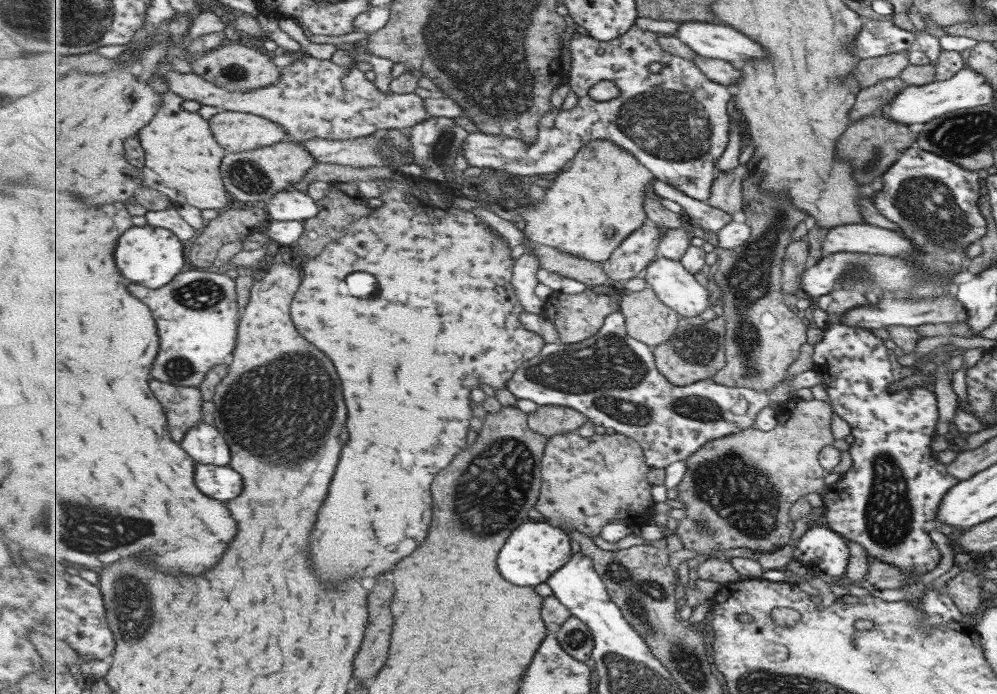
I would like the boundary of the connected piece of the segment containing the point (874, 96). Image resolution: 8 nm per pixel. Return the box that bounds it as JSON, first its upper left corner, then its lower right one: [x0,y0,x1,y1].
[850,76,907,122]

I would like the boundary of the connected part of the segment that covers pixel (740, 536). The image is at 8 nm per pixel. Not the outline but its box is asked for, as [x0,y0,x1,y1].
[674,398,833,558]

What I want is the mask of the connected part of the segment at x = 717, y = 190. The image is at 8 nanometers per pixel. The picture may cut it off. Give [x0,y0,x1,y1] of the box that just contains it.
[707,163,751,215]

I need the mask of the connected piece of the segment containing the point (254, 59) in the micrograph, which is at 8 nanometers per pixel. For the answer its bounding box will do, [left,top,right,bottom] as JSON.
[191,43,281,91]

